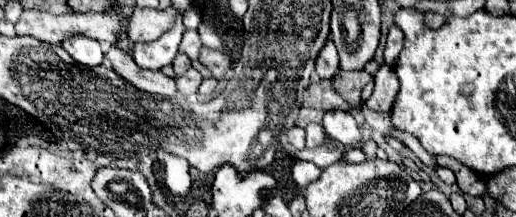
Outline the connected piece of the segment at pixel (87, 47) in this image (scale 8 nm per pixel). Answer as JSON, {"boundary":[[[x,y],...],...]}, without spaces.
{"boundary":[[[75,35],[75,37],[67,37],[61,45],[73,57],[73,61],[79,65],[95,67],[95,65],[103,63],[103,49],[101,49],[99,41],[95,41],[95,39]]]}

